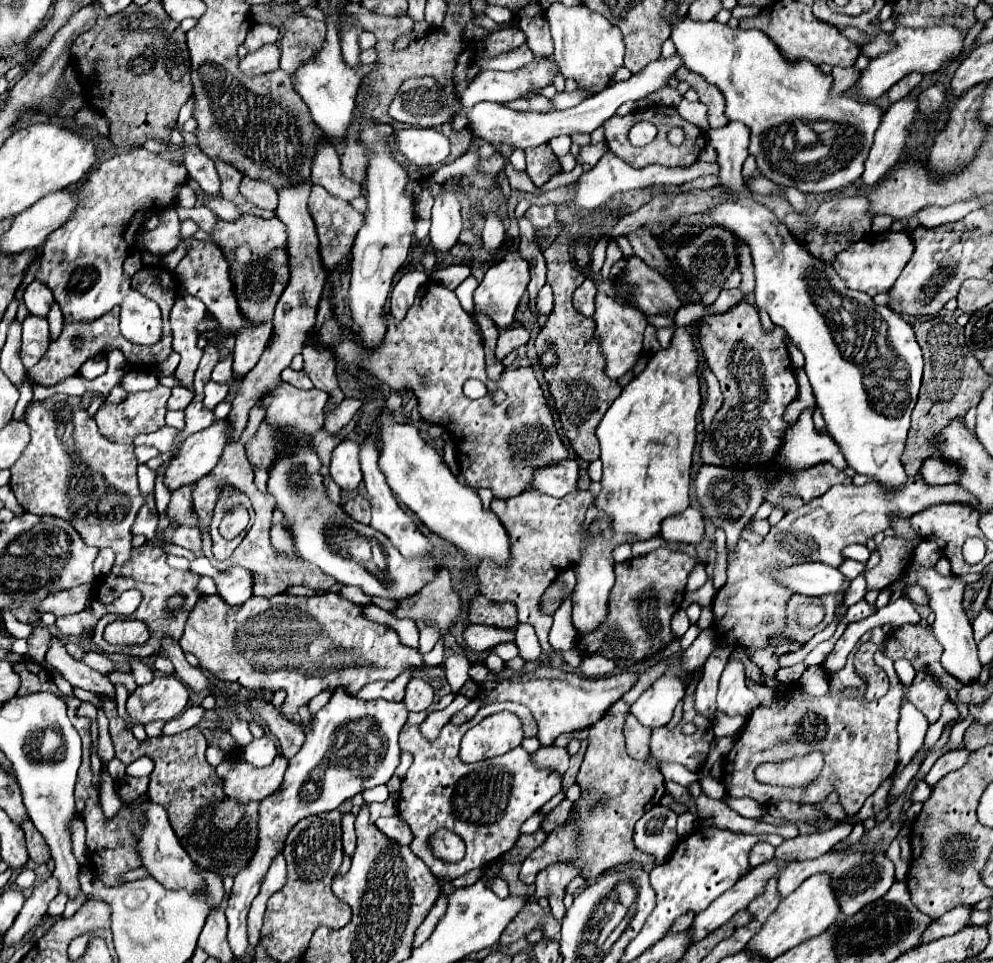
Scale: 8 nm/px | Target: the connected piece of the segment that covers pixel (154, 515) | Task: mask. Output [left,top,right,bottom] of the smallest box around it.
[134,499,158,539]

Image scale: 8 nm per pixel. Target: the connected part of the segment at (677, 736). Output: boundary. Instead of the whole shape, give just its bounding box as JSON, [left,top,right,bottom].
[650,697,712,771]

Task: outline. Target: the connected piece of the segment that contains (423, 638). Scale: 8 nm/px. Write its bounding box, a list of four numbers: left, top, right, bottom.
[418,623,438,653]

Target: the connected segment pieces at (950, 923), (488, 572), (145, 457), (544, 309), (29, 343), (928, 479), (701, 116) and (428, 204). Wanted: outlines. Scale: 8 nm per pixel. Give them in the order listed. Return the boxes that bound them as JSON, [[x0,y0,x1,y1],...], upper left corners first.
[[922,905,974,943],[478,491,614,653],[134,445,160,463],[536,285,554,317],[22,315,50,367],[920,457,956,487],[678,99,708,131],[416,191,434,219]]

